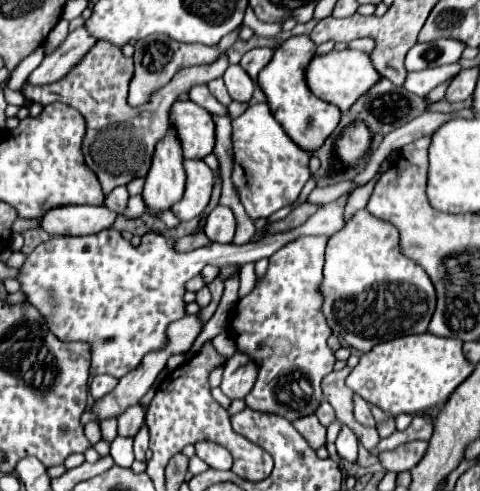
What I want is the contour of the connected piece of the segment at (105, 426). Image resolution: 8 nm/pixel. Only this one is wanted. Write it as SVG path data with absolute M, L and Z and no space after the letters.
M116 417L102 419L100 421L100 427L102 427L102 439L106 439L106 441L112 441L118 435L116 433Z

